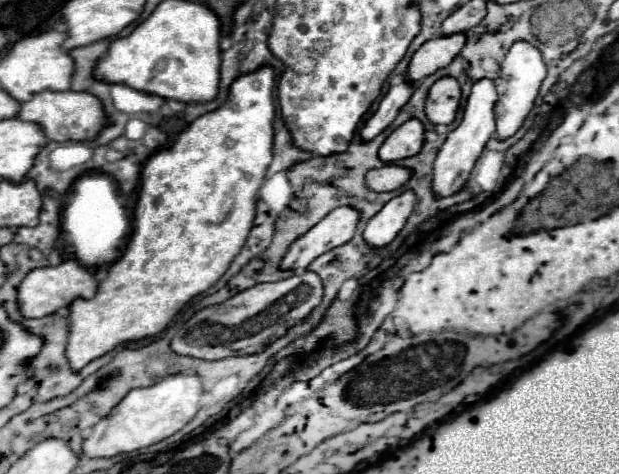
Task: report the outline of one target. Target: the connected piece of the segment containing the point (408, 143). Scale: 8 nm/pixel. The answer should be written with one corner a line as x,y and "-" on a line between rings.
409,119
401,127
397,127
381,145
379,159
385,163
395,163
407,157
413,157
421,151
425,129
419,119

